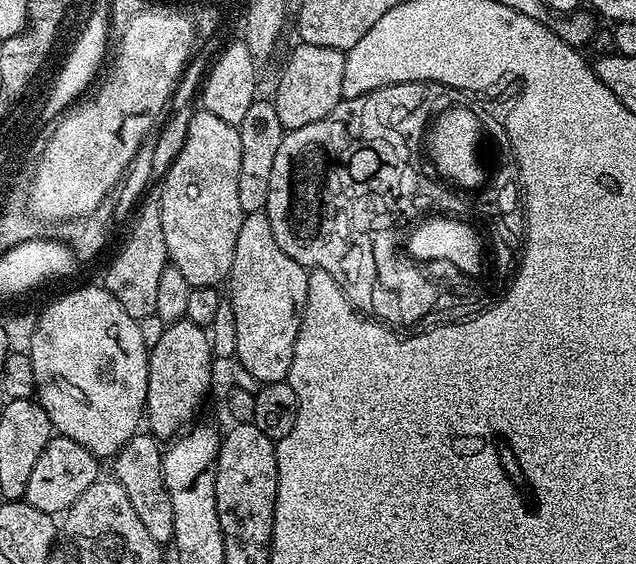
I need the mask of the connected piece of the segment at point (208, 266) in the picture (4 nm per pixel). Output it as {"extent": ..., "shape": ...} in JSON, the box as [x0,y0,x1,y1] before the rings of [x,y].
{"extent":[158,111,246,288],"shape":[[[193,111],[185,144],[162,177],[164,185],[158,193],[168,259],[171,267],[182,270],[182,278],[193,288],[219,285],[230,274],[234,242],[238,242],[238,230],[246,215],[238,202],[241,166],[239,127],[209,112]]]}

